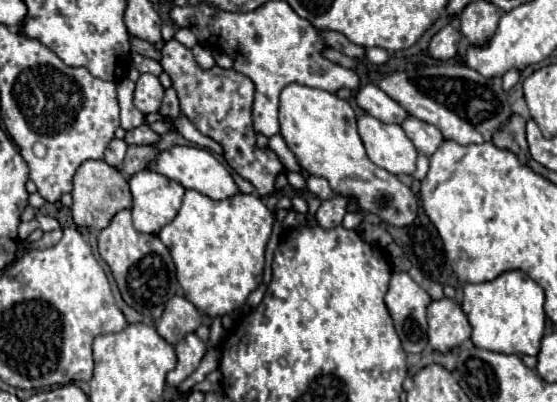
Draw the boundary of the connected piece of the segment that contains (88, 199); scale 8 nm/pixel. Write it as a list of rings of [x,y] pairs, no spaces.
[[[85,161],[75,177],[73,177],[73,221],[79,227],[93,227],[93,229],[105,229],[113,215],[121,209],[131,209],[131,191],[129,183],[123,179],[121,171],[107,165],[105,161]]]

